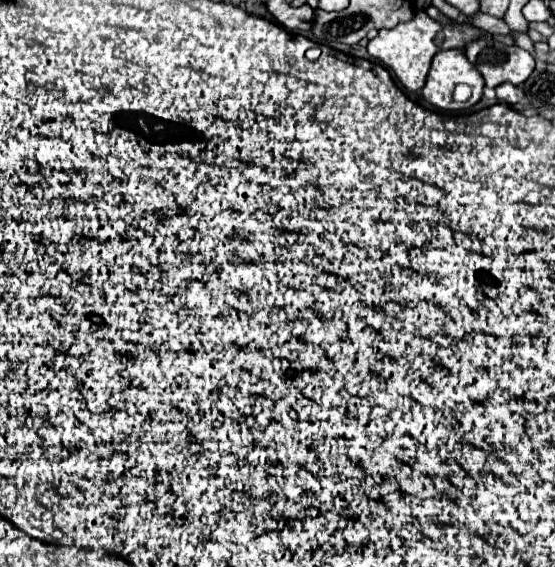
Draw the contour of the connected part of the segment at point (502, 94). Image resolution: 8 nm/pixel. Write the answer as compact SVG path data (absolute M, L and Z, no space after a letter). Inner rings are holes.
M503 83L501 86L497 86L495 92L497 92L497 100L499 100L499 102L511 104L511 106L517 104L517 102L521 100L521 96L523 96L521 86L515 86L511 83Z

